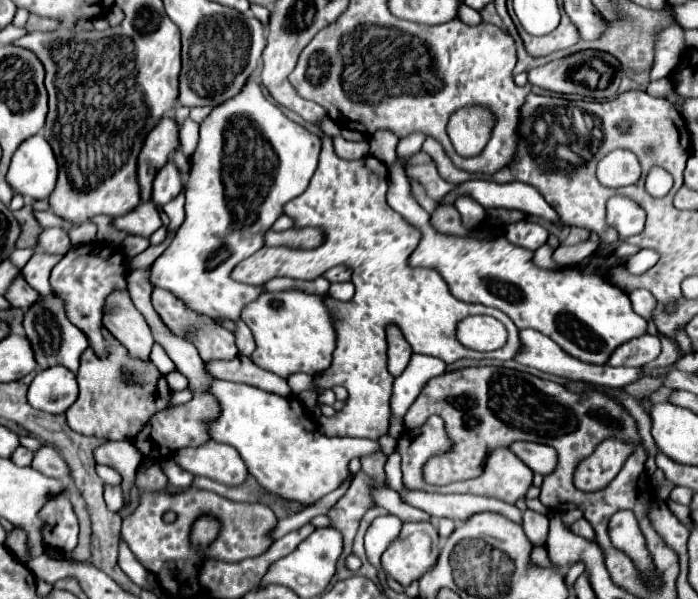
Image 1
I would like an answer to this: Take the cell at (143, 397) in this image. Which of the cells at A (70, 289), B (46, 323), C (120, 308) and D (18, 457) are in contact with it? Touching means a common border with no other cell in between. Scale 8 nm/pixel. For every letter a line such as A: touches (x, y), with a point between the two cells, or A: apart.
A: touches (105, 344)
B: touches (79, 359)
C: touches (118, 341)
D: apart

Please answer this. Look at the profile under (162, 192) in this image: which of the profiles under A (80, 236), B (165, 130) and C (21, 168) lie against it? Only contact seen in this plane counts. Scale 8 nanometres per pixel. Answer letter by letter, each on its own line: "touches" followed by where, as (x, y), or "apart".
A: apart
B: touches (154, 180)
C: apart

